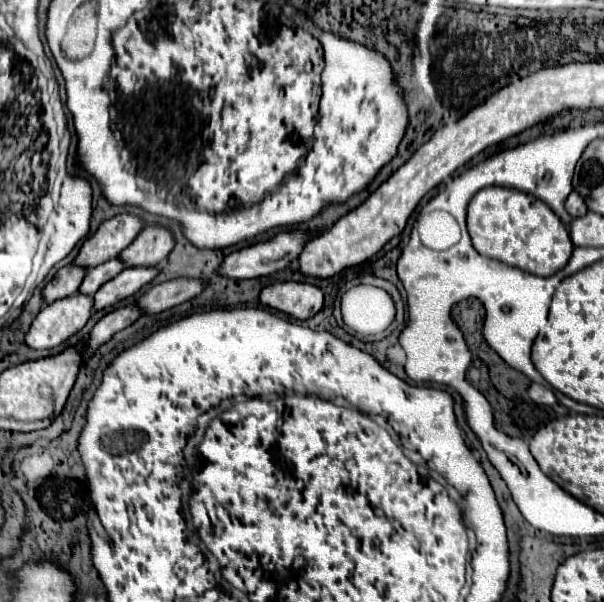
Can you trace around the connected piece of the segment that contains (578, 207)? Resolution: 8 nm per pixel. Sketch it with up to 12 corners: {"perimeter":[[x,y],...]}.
{"perimeter":[[571,192],[565,208],[573,218],[585,216],[585,200]]}

